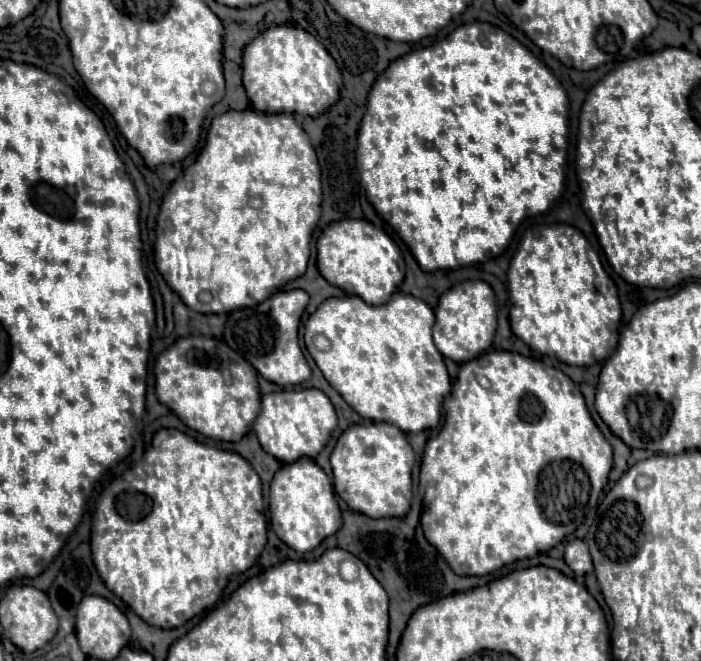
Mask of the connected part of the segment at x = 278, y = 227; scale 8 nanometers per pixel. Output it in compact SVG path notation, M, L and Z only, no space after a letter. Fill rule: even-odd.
M243 110L243 112L225 112L217 118L213 118L205 146L193 166L179 176L169 192L165 194L161 202L161 212L157 218L157 242L155 242L155 264L165 282L181 296L181 300L195 312L201 314L221 314L221 312L233 312L239 308L251 308L267 300L271 294L283 288L293 278L299 278L305 274L307 260L309 260L309 246L313 230L321 216L321 172L317 164L315 150L309 142L309 136L305 130L295 122L291 114L259 114L255 110Z

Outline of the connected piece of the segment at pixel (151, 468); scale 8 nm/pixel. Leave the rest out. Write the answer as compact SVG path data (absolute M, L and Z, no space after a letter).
M159 430L153 436L151 448L145 450L143 456L143 478L141 478L141 490L135 490L129 482L117 478L113 480L103 494L97 500L97 510L93 516L93 526L91 526L91 554L93 554L93 562L95 568L101 576L101 580L105 582L105 586L115 592L123 602L127 602L131 606L131 610L141 616L147 624L169 630L169 628L179 628L185 622L189 622L193 616L205 612L207 608L213 608L217 604L217 600L223 596L225 586L229 584L229 580L235 574L243 574L245 570L249 570L255 560L259 558L261 550L267 544L267 520L265 520L265 506L263 506L263 494L261 494L261 482L257 472L249 466L249 462L245 458L241 458L239 454L233 452L225 452L225 450L217 450L211 446L205 446L197 440L193 440L191 436L179 432L179 430Z

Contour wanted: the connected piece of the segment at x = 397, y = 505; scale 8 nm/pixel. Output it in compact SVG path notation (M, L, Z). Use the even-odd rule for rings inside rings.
M387 422L351 424L341 434L331 454L331 466L335 492L351 506L351 510L369 518L405 516L409 512L413 496L411 470L415 466L415 454L407 442L405 432L401 432L397 426Z

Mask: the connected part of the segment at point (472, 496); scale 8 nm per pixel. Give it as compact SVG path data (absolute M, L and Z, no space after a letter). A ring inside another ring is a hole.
M489 350L487 354L481 354L479 358L473 358L471 362L461 364L459 376L453 384L453 390L443 402L443 412L445 412L445 424L443 424L439 436L427 442L425 452L423 452L423 460L421 460L419 491L424 493L421 493L423 509L420 521L425 538L439 550L439 554L447 560L447 564L451 566L451 570L455 574L459 574L459 576L487 576L487 574L491 574L491 572L495 572L495 570L499 570L515 560L523 560L523 558L531 558L535 554L547 552L553 546L557 546L565 536L573 534L581 526L581 522L585 520L585 510L587 510L589 502L591 502L591 508L597 506L599 494L601 494L603 486L607 484L607 476L611 470L613 448L601 436L599 428L595 426L579 388L561 370L543 364L541 360L525 358L525 356L515 354L515 352ZM481 376L487 378L489 386L479 384L477 378L481 378Z

